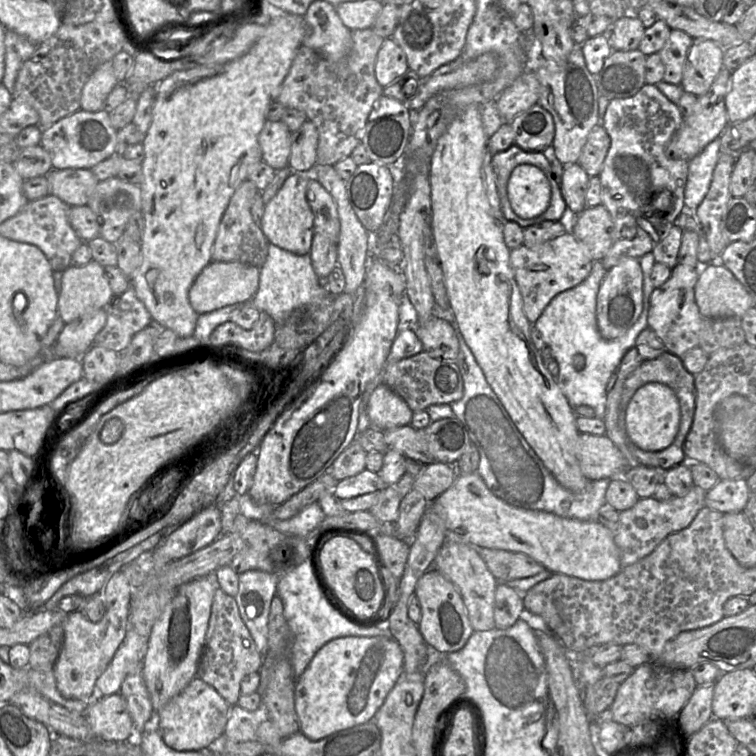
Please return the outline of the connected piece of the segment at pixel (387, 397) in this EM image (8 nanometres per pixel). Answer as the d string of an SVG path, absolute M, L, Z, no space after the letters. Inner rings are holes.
M383 382L370 394L366 409L371 426L383 431L410 424L413 414L407 403Z

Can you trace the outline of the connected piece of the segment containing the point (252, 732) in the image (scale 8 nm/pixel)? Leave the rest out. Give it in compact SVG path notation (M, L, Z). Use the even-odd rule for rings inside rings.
M236 704L231 706L223 735L235 742L257 740L256 730L263 720L268 720L268 718L261 705L255 711L247 711Z

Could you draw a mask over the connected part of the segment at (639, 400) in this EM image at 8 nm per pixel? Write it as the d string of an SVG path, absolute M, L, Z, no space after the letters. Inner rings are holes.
M650 382L640 387L626 408L625 427L629 439L644 451L657 452L672 444L680 424L680 405L675 392L667 385Z

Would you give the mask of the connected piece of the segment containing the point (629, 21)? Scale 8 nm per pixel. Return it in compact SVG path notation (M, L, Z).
M626 13L616 20L608 32L613 50L630 51L638 49L645 33L642 21L632 13Z

